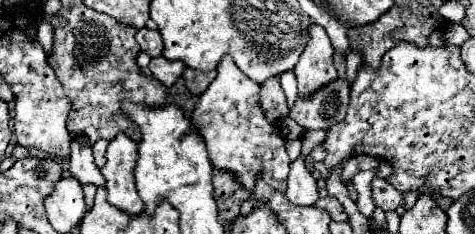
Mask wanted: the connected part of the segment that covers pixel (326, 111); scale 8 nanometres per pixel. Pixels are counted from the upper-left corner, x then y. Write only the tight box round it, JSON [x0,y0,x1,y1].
[288,77,350,129]

